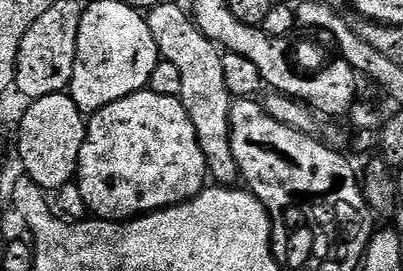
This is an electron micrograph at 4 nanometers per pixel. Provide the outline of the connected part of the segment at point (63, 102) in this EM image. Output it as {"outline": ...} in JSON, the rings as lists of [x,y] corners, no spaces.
{"outline":[[[67,92],[35,98],[18,122],[20,147],[18,154],[25,164],[27,180],[45,191],[58,191],[63,185],[73,184],[80,152],[84,142],[86,117]]]}

